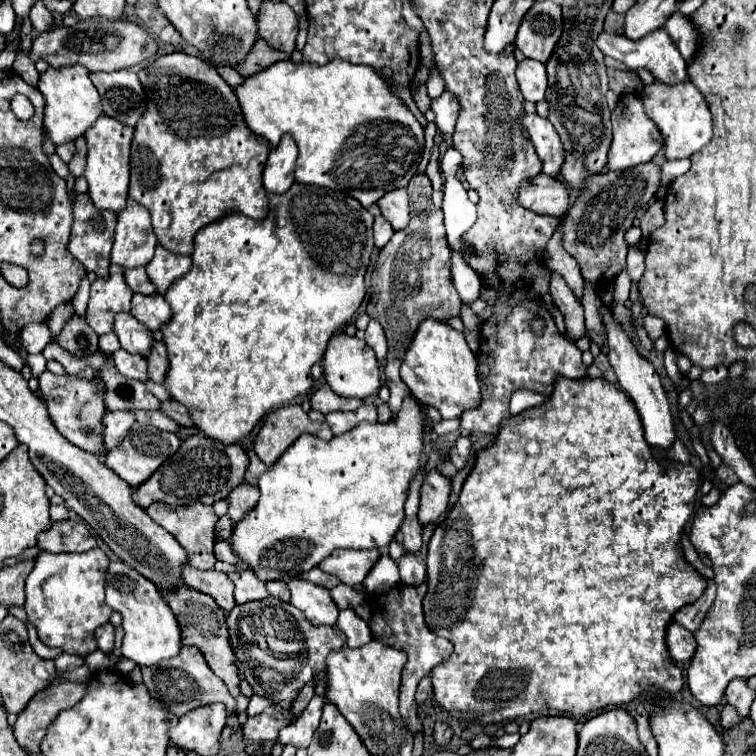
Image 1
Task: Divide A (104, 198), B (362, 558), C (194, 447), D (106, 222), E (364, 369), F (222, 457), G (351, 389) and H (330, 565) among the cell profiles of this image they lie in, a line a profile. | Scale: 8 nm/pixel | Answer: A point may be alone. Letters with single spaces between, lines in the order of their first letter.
A
B H
C F
D
E G

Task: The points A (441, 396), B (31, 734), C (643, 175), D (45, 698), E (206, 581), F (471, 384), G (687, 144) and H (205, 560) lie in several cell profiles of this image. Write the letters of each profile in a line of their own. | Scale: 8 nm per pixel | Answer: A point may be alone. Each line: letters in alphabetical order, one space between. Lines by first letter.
A F
B D
C
E
G
H

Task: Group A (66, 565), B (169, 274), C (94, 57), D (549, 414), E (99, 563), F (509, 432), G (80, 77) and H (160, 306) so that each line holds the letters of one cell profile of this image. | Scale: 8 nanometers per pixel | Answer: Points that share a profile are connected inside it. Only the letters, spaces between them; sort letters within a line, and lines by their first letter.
A E
B
C
D F
G
H

